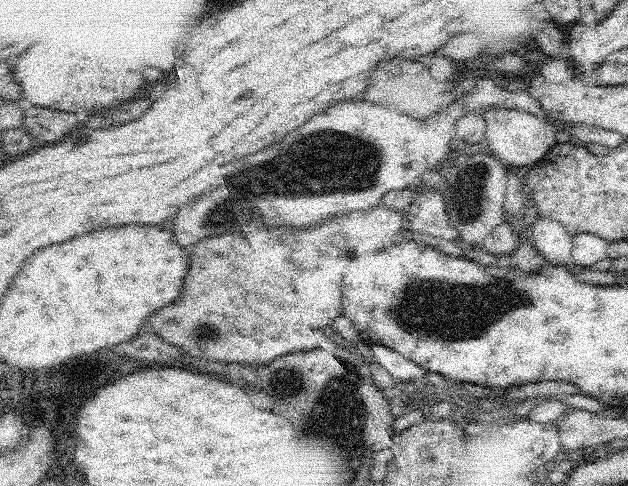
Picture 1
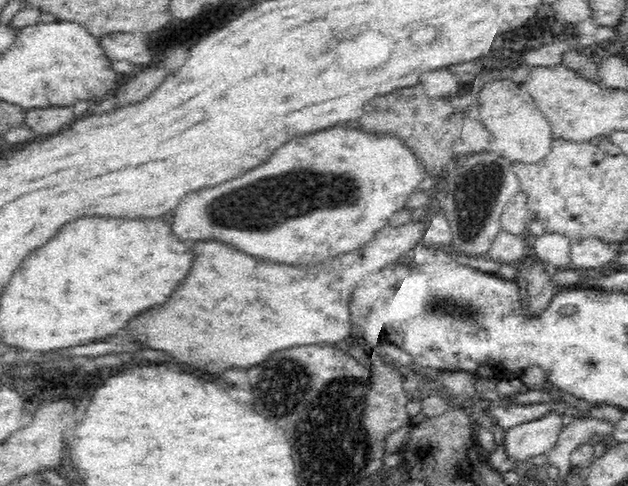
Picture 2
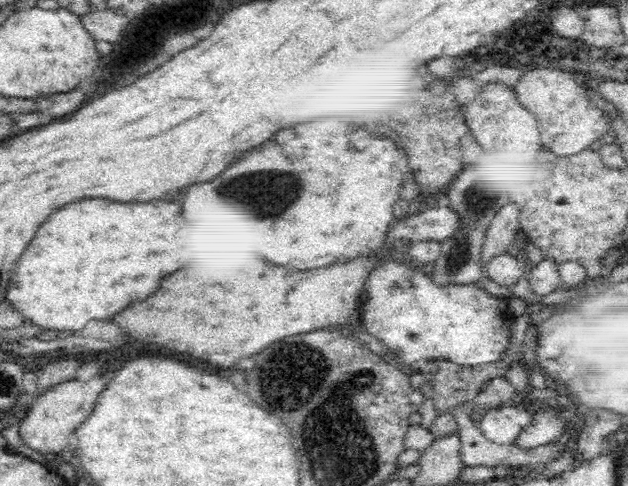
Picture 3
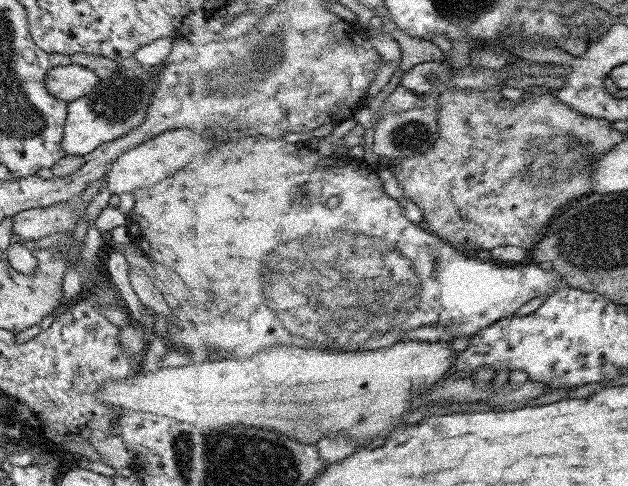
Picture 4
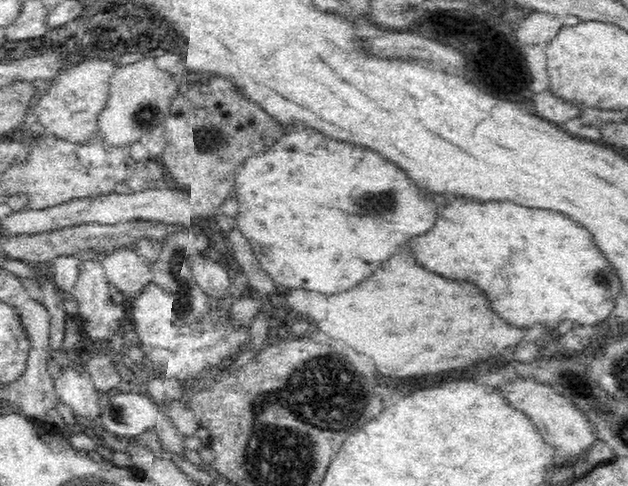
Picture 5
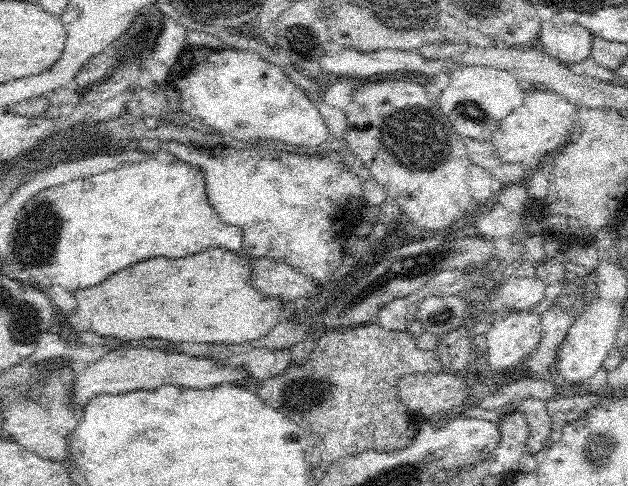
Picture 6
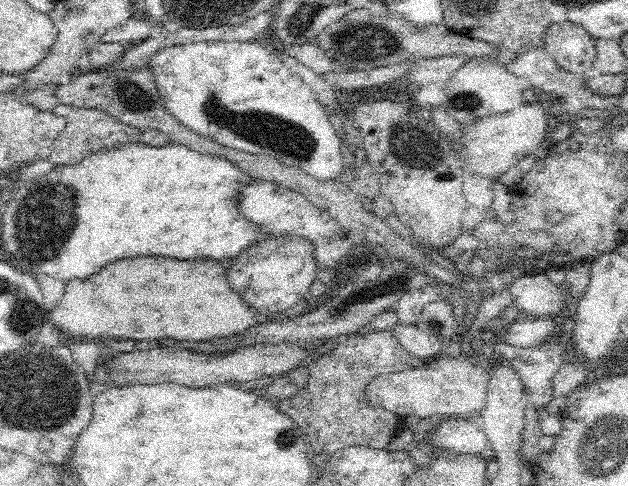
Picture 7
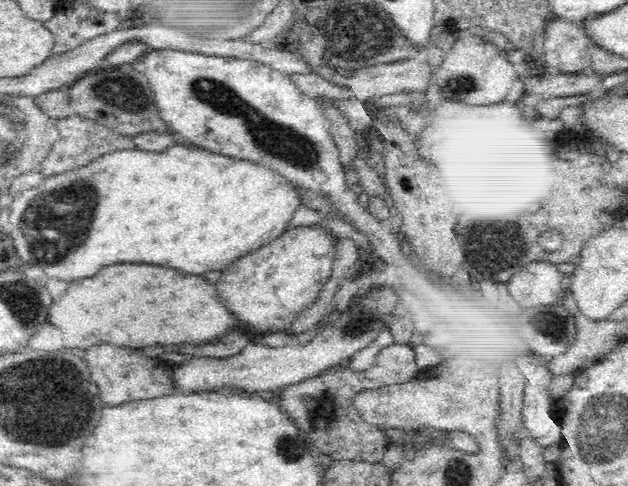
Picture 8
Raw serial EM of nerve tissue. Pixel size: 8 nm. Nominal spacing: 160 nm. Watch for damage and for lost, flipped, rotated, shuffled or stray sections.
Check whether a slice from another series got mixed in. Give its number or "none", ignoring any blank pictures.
4

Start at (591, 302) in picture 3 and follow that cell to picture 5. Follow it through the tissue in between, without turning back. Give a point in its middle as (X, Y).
(33, 389)

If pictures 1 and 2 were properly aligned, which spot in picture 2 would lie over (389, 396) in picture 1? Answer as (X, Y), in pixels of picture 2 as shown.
(396, 395)

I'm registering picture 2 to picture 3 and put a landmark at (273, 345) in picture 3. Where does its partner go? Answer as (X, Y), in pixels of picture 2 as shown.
(270, 355)

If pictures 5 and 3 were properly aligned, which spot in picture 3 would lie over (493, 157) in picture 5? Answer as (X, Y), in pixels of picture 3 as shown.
(133, 142)

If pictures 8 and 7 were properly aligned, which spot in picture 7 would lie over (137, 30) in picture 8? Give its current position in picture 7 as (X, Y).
(131, 20)

